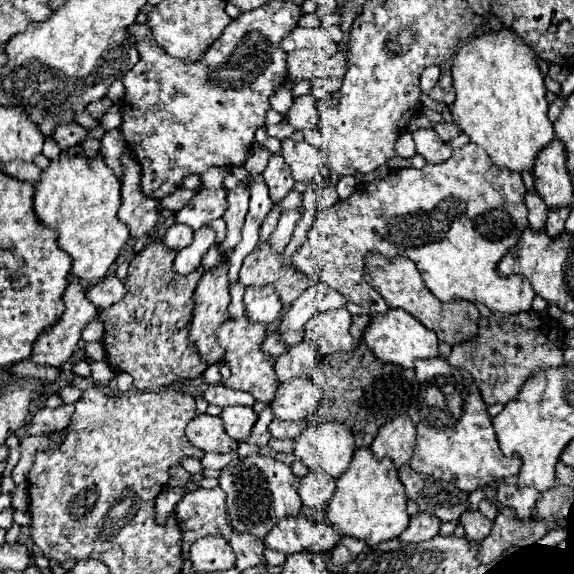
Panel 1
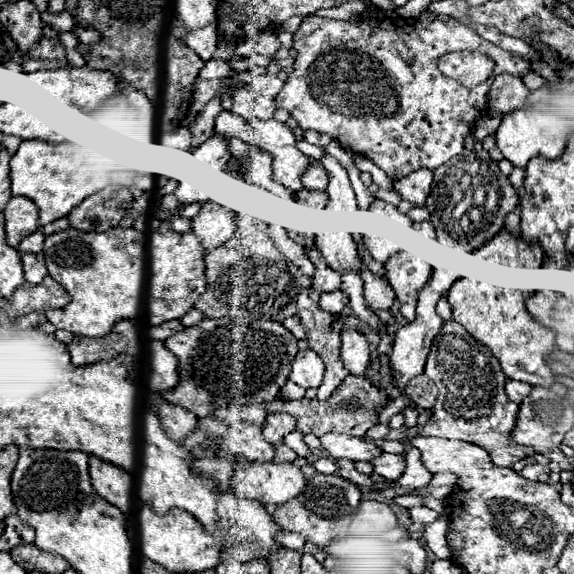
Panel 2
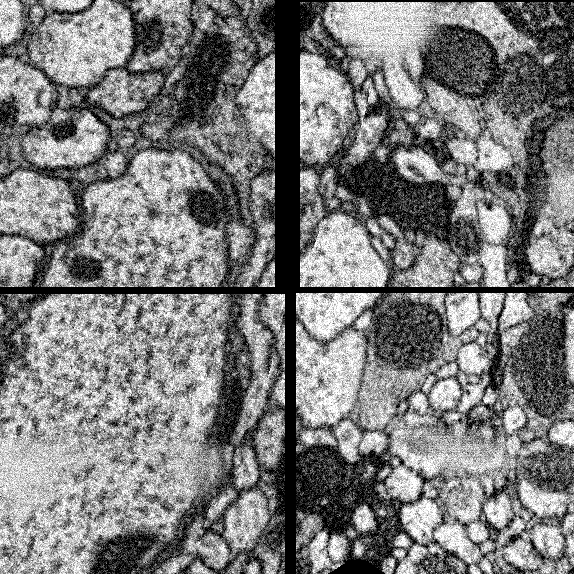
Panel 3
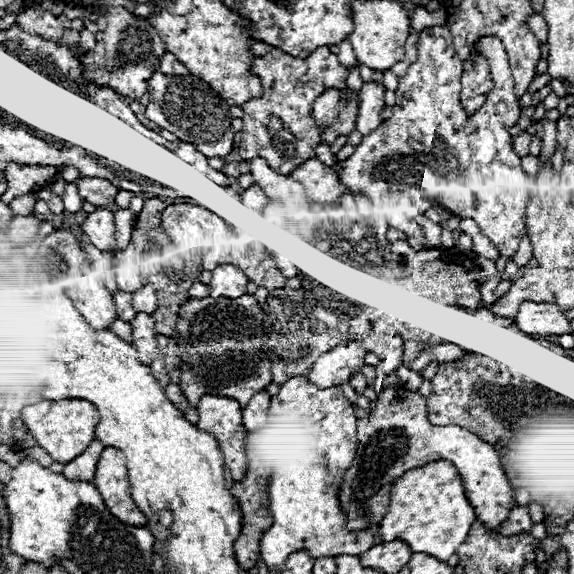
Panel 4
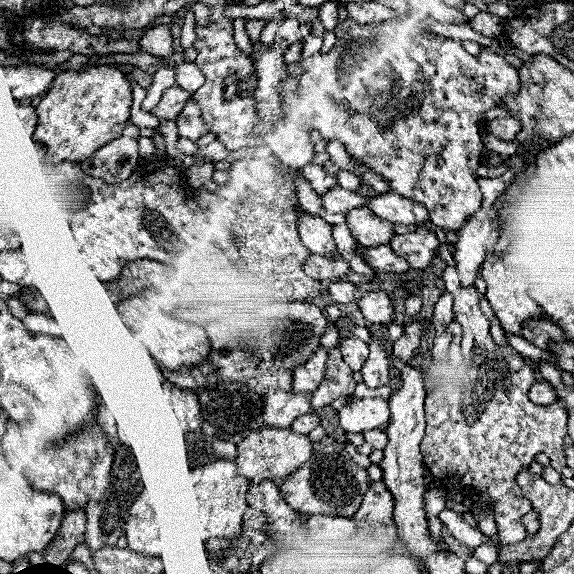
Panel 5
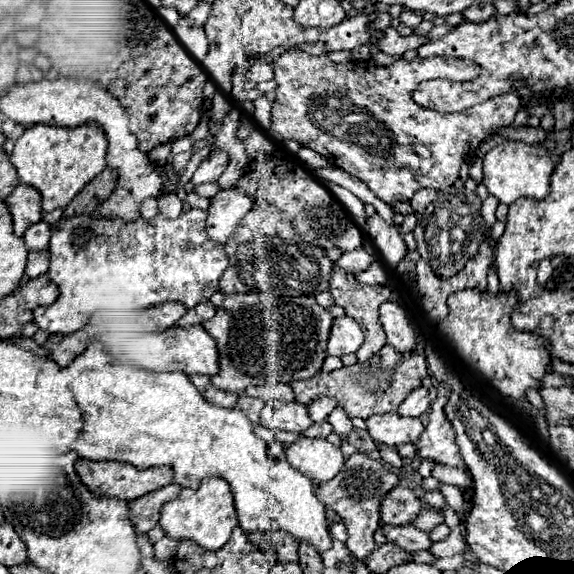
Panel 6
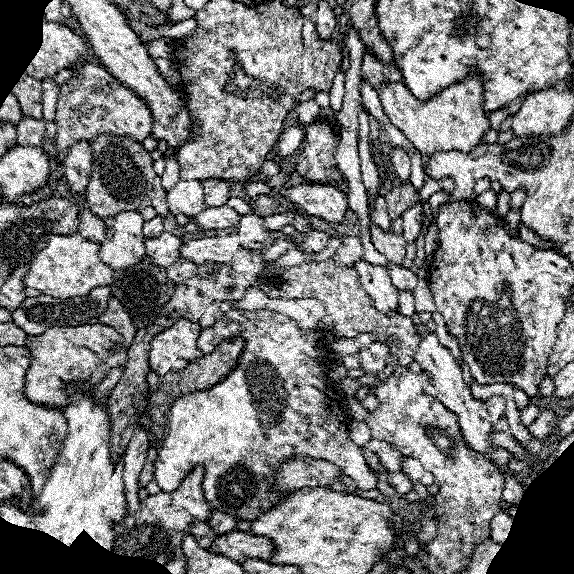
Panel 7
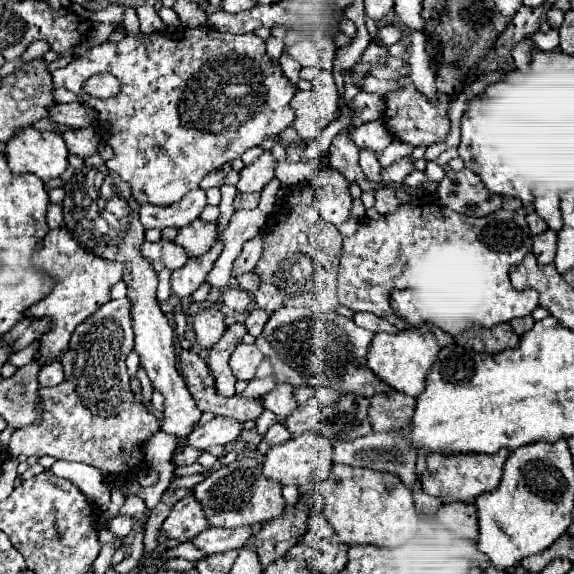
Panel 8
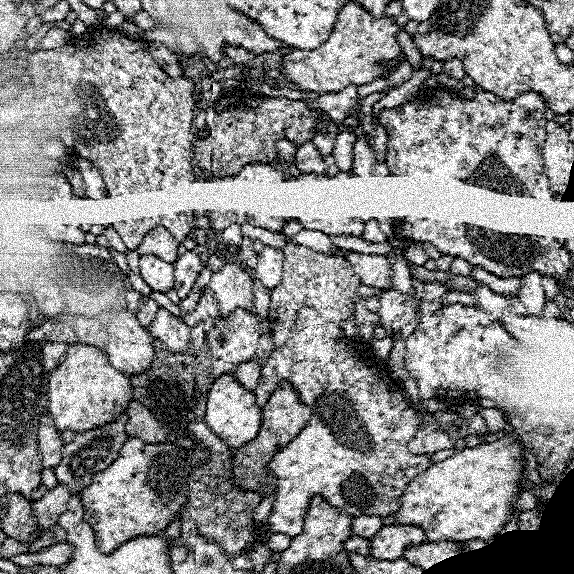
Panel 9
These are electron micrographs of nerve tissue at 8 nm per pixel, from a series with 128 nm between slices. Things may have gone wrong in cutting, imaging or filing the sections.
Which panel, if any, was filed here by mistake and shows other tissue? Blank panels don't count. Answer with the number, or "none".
3

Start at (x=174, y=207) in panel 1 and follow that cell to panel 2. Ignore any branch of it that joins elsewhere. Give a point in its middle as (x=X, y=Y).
(x=314, y=179)

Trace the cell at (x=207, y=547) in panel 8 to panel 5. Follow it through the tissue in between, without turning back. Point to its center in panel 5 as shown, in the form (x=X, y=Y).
(x=320, y=529)

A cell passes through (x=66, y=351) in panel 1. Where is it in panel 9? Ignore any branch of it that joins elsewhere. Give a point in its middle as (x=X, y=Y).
(x=229, y=28)

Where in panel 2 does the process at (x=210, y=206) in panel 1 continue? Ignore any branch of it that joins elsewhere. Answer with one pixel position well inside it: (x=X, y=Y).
(x=417, y=186)

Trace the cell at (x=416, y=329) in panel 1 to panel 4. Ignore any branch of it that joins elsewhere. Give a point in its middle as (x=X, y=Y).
(x=220, y=416)

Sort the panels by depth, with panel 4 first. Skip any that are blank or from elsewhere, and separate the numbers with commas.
4, 6, 2, 8, 5, 7, 9, 1

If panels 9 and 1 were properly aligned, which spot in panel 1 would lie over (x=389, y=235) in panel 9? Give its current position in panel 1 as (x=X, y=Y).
(x=242, y=168)

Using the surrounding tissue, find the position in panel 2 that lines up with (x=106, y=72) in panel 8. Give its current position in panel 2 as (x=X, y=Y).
(x=464, y=53)

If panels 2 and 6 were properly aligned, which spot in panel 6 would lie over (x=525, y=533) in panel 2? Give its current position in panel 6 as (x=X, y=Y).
(x=549, y=526)

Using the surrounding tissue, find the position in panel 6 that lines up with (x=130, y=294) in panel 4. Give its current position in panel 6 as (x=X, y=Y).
(x=331, y=426)

